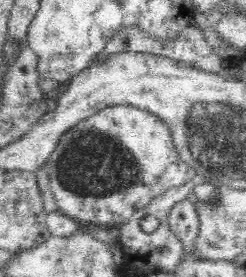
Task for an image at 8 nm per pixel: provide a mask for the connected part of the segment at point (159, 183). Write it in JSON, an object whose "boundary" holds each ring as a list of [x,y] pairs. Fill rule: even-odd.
{"boundary":[[[114,106],[100,111],[100,113],[90,117],[90,119],[80,123],[76,128],[70,129],[68,133],[62,135],[58,147],[56,147],[54,153],[50,155],[50,159],[47,161],[46,170],[49,174],[49,180],[51,183],[51,191],[56,200],[58,211],[63,213],[65,216],[72,217],[78,221],[90,221],[90,223],[112,223],[112,227],[115,227],[114,223],[118,223],[118,226],[121,225],[124,221],[128,221],[131,218],[131,215],[134,215],[138,210],[142,210],[154,197],[159,196],[162,192],[174,187],[180,187],[180,185],[187,184],[193,177],[196,177],[198,173],[196,170],[178,152],[176,147],[176,133],[169,129],[167,123],[164,123],[164,120],[160,119],[157,115],[154,115],[152,112],[134,107],[134,106]]]}

